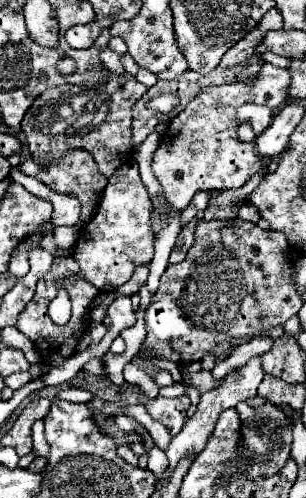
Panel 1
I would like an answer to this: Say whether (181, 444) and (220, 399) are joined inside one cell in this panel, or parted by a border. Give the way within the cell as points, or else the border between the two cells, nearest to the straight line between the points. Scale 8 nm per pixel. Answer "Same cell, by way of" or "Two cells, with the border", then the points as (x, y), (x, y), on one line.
Same cell, by way of (204, 421)

